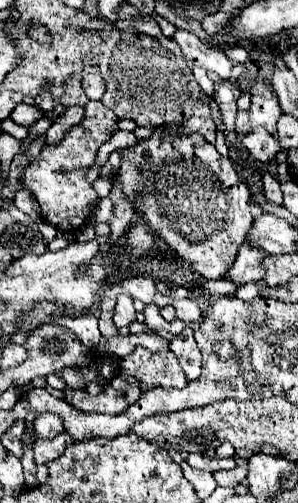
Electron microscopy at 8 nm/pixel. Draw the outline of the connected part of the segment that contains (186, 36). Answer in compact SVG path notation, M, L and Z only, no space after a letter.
M178 30L174 34L174 40L180 44L186 60L190 60L196 66L202 66L206 70L214 70L222 80L230 80L232 68L236 64L230 58L226 58L226 54L222 50L208 46L196 34L184 32L184 30Z

